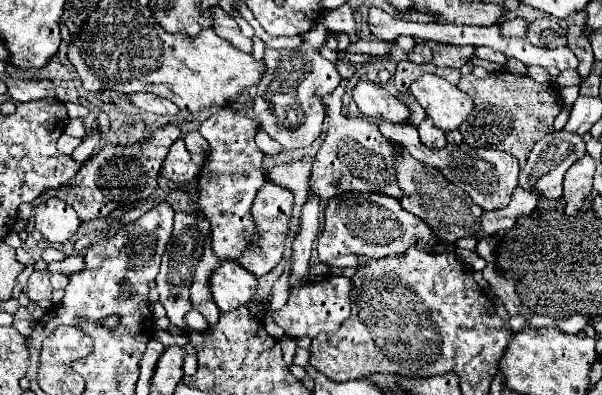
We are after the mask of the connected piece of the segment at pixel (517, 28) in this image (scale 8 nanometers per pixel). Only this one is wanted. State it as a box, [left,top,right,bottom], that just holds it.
[501,16,529,38]

